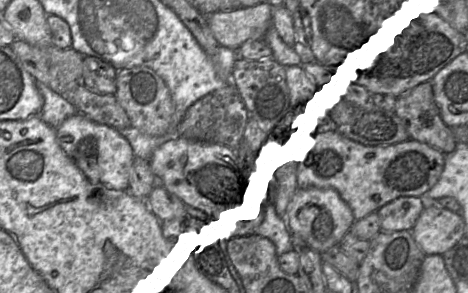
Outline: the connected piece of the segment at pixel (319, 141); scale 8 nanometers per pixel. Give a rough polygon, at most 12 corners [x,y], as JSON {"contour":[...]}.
{"contour":[[309,128],[296,187],[336,190],[358,220],[437,183],[445,154]]}

